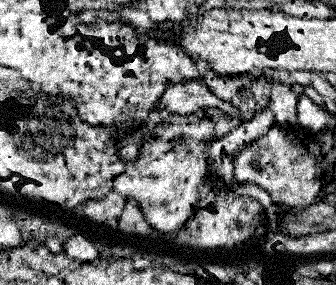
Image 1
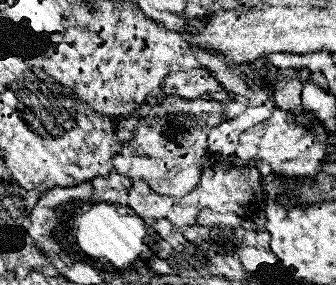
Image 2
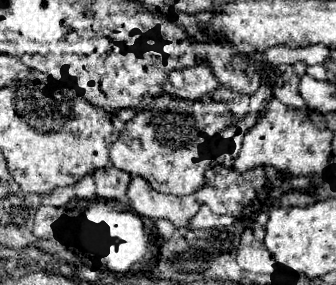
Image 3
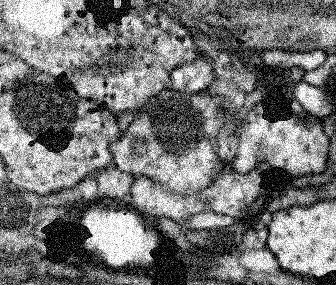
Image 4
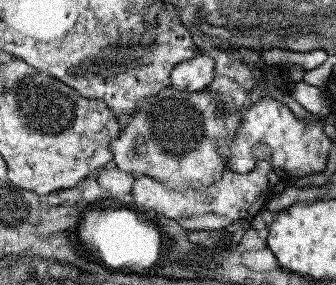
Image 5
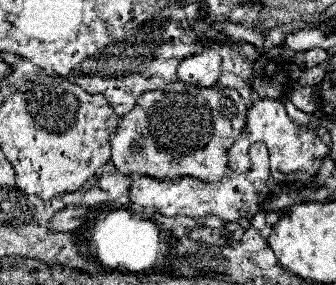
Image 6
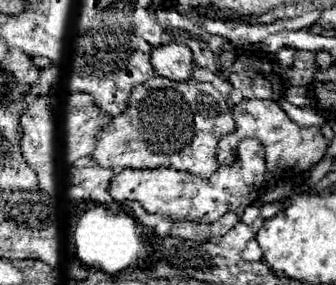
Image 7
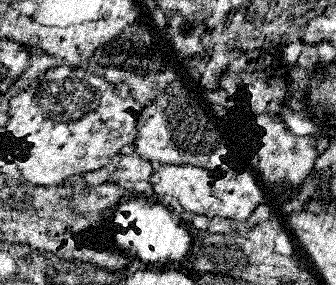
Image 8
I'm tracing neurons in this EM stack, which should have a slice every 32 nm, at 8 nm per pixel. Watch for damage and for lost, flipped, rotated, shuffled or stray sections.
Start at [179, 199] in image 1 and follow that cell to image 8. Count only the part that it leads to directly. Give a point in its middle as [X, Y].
[194, 122]

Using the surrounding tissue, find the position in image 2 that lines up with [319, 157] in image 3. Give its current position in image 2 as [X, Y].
[312, 160]

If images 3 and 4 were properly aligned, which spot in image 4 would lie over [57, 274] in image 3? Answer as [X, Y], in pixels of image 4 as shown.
[58, 276]

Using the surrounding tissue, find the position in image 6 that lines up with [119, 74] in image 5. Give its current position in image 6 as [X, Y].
[122, 71]

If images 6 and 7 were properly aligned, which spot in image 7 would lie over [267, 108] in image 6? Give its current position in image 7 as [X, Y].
[255, 106]

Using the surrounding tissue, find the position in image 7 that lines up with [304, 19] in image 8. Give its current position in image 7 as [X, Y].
[297, 23]

